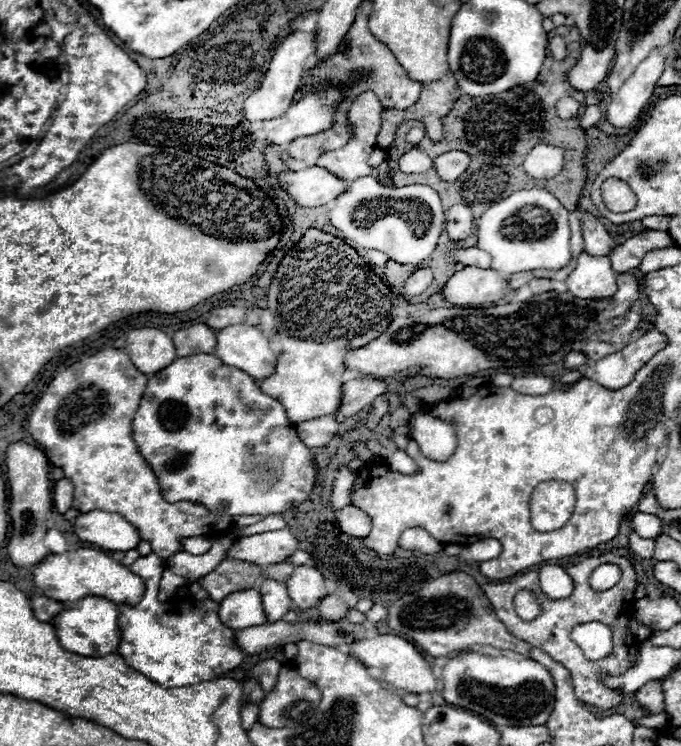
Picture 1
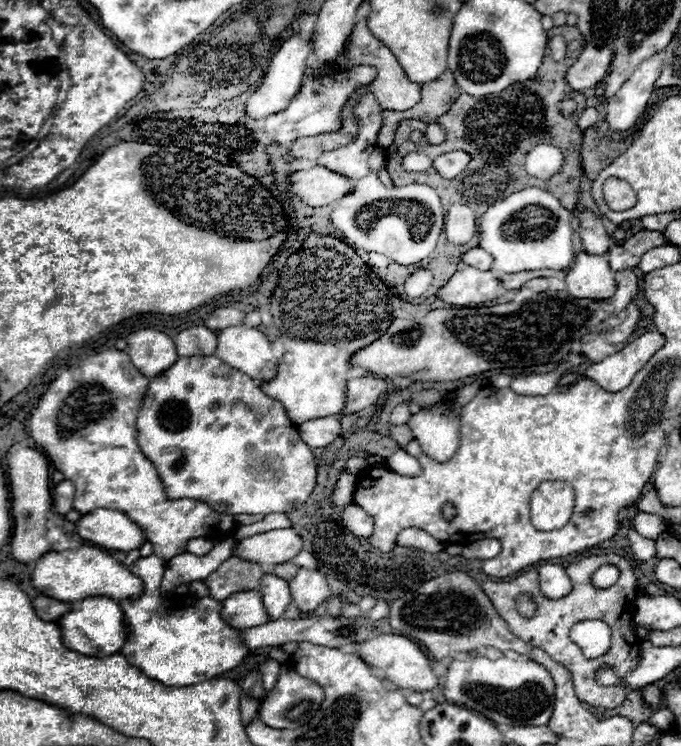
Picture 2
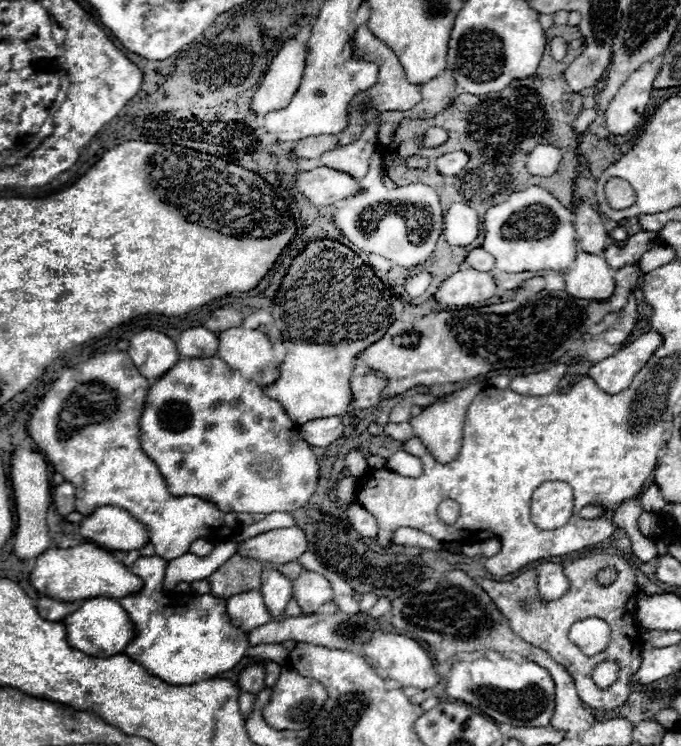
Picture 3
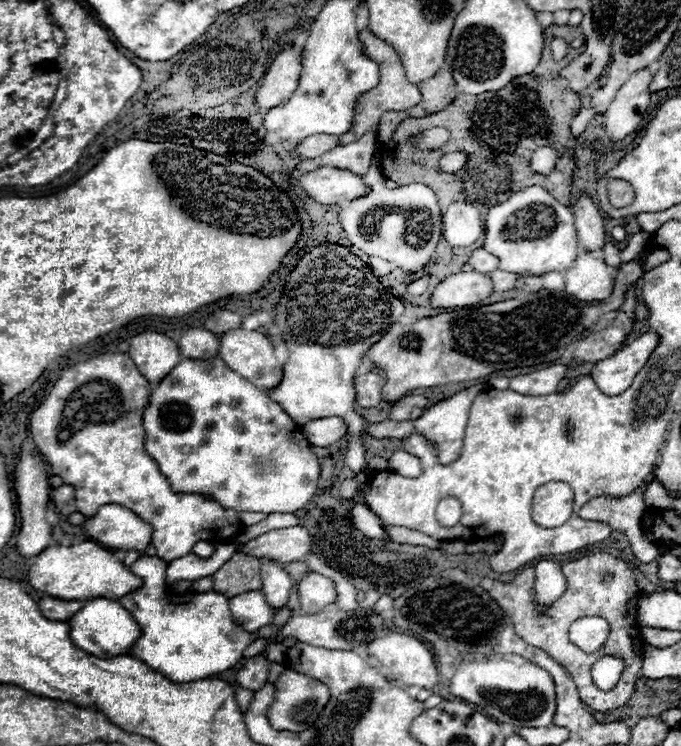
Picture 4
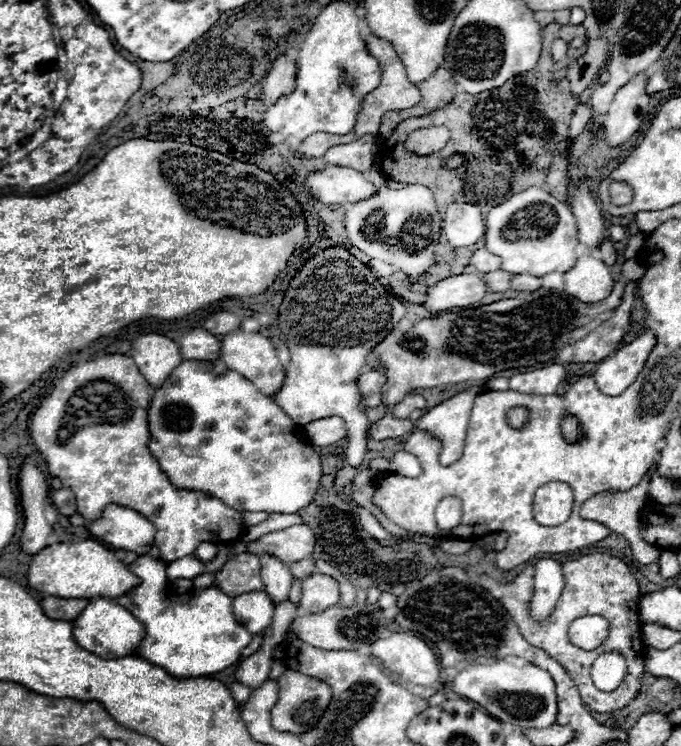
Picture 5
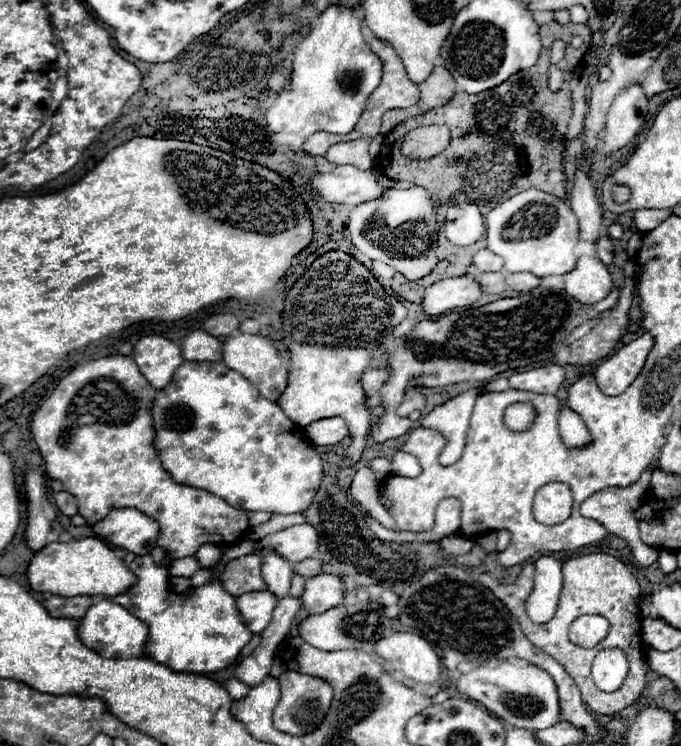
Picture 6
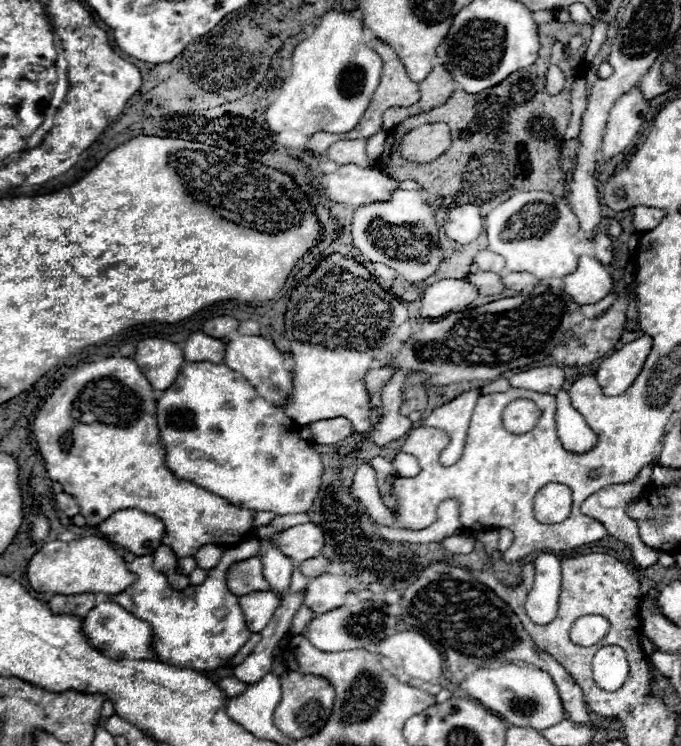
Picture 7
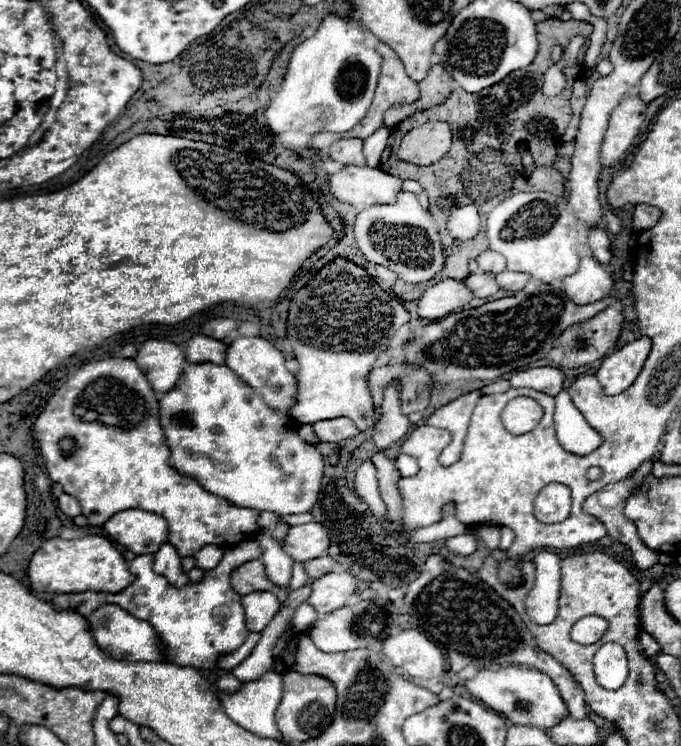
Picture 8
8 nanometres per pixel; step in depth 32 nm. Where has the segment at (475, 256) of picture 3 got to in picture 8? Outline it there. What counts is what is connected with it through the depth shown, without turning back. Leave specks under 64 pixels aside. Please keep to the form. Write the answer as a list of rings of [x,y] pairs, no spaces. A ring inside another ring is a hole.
[[[492,250],[480,252],[476,256],[476,262],[478,262],[480,270],[486,270],[486,272],[502,272],[502,270],[506,270],[504,256],[500,256],[498,252],[492,252]]]

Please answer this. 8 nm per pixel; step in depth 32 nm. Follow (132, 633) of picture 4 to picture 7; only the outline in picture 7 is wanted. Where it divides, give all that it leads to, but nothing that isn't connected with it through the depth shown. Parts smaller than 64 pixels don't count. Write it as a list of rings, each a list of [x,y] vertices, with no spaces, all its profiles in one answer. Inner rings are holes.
[[[114,602],[98,604],[88,616],[84,618],[84,632],[104,656],[118,658],[118,660],[158,660],[152,650],[152,628],[148,622],[134,618],[122,606]]]

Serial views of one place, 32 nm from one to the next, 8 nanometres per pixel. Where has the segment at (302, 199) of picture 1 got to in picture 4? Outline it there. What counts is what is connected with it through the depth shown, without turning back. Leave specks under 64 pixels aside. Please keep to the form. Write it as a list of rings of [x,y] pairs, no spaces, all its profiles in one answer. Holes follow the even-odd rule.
[[[330,166],[304,174],[300,178],[300,186],[312,200],[320,204],[340,204],[346,200],[350,202],[370,192],[370,186],[364,184],[362,176],[350,170],[340,170]]]

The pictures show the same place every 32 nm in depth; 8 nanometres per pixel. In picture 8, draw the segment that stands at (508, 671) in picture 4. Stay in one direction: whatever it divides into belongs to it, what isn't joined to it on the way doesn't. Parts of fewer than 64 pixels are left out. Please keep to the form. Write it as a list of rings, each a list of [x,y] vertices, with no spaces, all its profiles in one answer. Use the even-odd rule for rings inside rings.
[[[500,668],[500,670],[482,670],[476,678],[466,682],[466,690],[482,700],[486,706],[508,718],[512,724],[530,724],[536,728],[552,728],[560,724],[564,718],[568,718],[568,708],[554,686],[554,682],[534,668]]]

